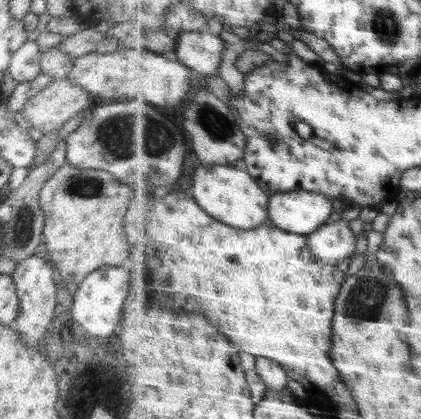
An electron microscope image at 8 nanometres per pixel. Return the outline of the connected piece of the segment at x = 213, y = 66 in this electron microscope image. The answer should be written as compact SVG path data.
M210 31L184 32L175 58L202 75L214 75L224 58L226 40Z

